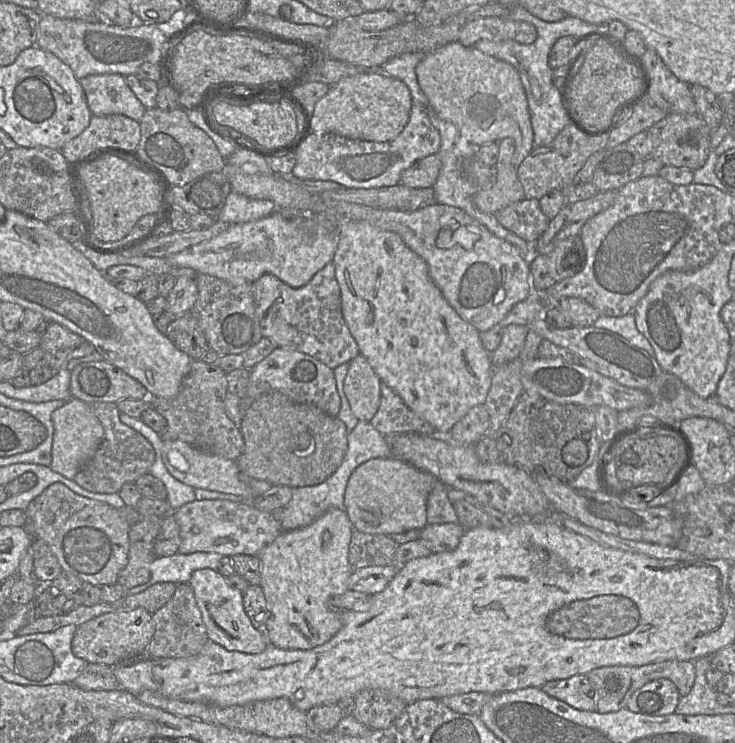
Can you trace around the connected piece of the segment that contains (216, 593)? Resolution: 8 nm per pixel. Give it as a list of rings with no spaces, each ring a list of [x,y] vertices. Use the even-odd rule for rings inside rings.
[[[199,569],[193,572],[188,582],[193,589],[202,620],[207,629],[208,638],[228,651],[246,654],[260,654],[268,643],[263,631],[253,627],[243,606],[244,593],[232,588],[226,577],[217,570]]]

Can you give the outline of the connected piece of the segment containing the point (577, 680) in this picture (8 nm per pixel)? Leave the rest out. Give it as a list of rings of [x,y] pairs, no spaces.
[[[577,674],[567,679],[552,680],[541,689],[549,696],[561,700],[571,707],[583,711],[596,711],[596,695],[592,691],[585,693],[583,685],[590,684],[584,674]]]

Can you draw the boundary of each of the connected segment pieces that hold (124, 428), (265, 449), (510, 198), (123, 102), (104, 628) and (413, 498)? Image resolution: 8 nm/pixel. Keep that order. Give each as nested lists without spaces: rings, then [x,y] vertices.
[[[94,402],[90,406],[101,422],[104,438],[94,456],[79,470],[73,481],[93,493],[118,493],[125,483],[134,483],[139,477],[150,473],[155,450],[142,434],[121,422],[115,403]]]
[[[278,391],[263,393],[249,405],[243,414],[240,431],[244,448],[237,460],[239,471],[251,478],[269,482],[273,486],[296,488],[323,482],[338,469],[348,448],[349,432],[343,421],[314,405],[294,402]]]
[[[507,137],[499,141],[498,145],[496,177],[490,186],[478,189],[473,196],[474,205],[484,213],[496,214],[508,205],[526,198],[518,179],[517,167],[512,164],[514,140]]]
[[[120,74],[89,75],[79,79],[79,83],[84,90],[92,115],[120,114],[139,122],[146,111],[128,86],[125,76]]]
[[[143,607],[128,611],[109,612],[77,626],[71,642],[71,650],[77,658],[89,664],[122,665],[122,661],[134,655],[146,655],[146,648],[155,632],[152,614]]]
[[[374,458],[359,465],[351,474],[345,494],[345,511],[354,529],[368,534],[387,535],[427,524],[427,501],[437,478],[398,458]]]

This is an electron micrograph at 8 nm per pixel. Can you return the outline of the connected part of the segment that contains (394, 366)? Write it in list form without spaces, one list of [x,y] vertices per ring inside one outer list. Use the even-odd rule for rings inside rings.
[[[340,221],[339,241],[333,257],[333,264],[335,277],[340,288],[343,318],[358,345],[359,352],[366,357],[381,382],[389,386],[413,412],[435,428],[436,436],[449,435],[453,426],[471,408],[485,403],[491,386],[493,372],[493,365],[490,359],[491,353],[484,349],[480,339],[480,332],[457,314],[430,278],[428,265],[425,260],[409,249],[401,237],[394,232],[380,229],[363,221]]]

